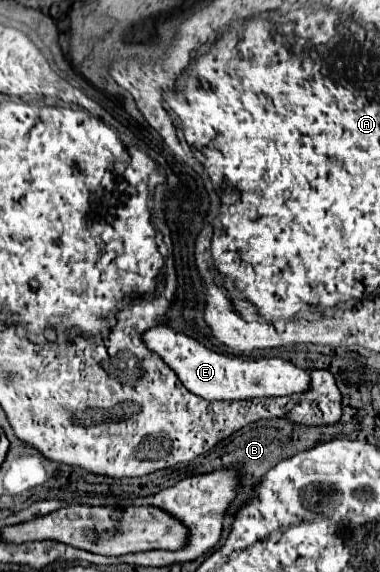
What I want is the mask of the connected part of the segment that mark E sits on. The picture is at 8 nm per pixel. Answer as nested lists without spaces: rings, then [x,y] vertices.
[[[165,326],[149,328],[143,334],[143,344],[155,352],[183,382],[187,390],[205,400],[249,400],[249,398],[269,398],[269,396],[291,396],[311,390],[311,376],[297,368],[295,364],[281,358],[259,358],[259,360],[241,360],[229,358],[217,352],[207,350],[203,344],[193,338],[175,332]]]

